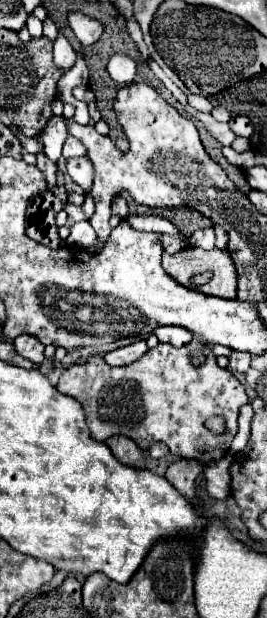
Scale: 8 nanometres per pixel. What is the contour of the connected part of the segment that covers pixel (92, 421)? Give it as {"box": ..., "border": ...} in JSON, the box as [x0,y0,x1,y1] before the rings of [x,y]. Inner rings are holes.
{"box":[56,340,248,464],"border":[[[192,340],[182,348],[174,348],[170,344],[158,344],[156,348],[150,348],[140,360],[128,366],[108,366],[102,356],[92,356],[86,364],[74,364],[66,368],[56,388],[62,394],[74,396],[82,404],[90,434],[96,440],[110,438],[112,434],[124,434],[132,438],[142,450],[148,450],[154,442],[164,442],[174,456],[198,460],[200,464],[210,464],[214,460],[220,460],[226,454],[230,442],[238,432],[238,424],[236,424],[238,410],[248,402],[244,386],[234,378],[234,374],[216,364],[216,356],[212,354],[208,344],[196,340]],[[192,352],[202,352],[204,362],[196,366],[190,356]],[[212,416],[224,418],[226,430],[222,434],[214,434],[212,430],[206,428],[204,422]]]}

